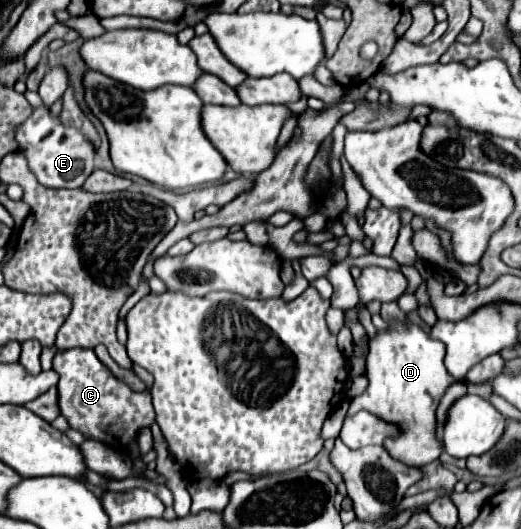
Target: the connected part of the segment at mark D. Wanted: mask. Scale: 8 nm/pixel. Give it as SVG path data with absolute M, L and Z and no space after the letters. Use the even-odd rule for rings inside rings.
M391 320L385 330L377 330L375 338L369 342L367 354L367 390L351 400L347 416L357 414L359 410L369 410L383 420L391 420L403 428L399 440L389 440L385 448L397 460L403 460L409 466L425 466L437 460L443 452L443 444L435 440L435 410L445 394L445 390L461 382L453 378L445 368L445 346L439 340L433 340L427 330L409 320Z

